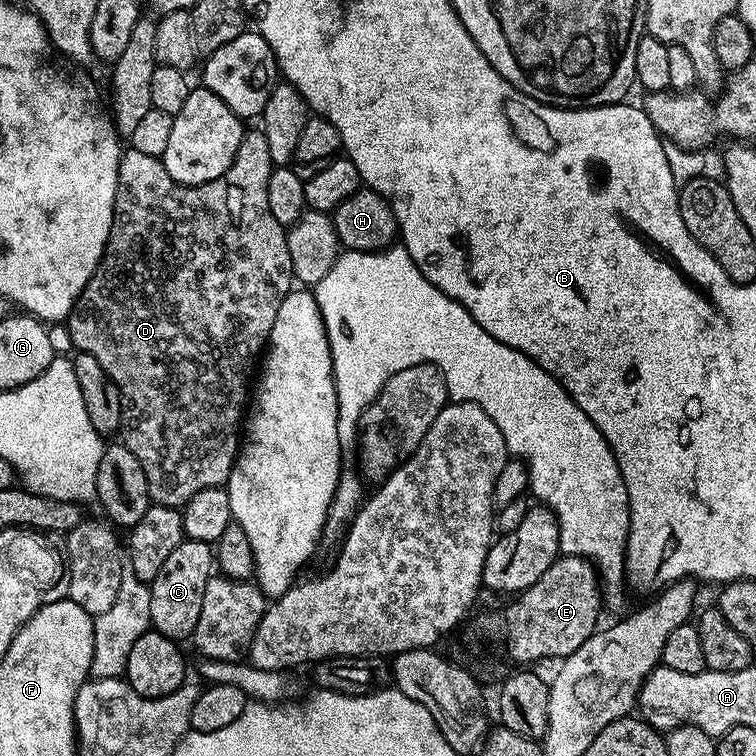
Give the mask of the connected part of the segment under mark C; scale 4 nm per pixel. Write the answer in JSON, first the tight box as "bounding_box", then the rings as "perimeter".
{"bounding_box":[150,539,214,642],"perimeter":[[[183,539],[176,547],[170,558],[158,570],[158,574],[150,581],[152,597],[150,598],[151,627],[161,636],[167,636],[173,642],[187,641],[193,630],[198,626],[198,618],[202,614],[202,594],[206,594],[206,582],[214,574],[214,548],[213,545],[197,540]]]}

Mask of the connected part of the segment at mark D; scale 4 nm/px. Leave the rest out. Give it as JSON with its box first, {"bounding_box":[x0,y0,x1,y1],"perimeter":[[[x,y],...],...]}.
{"bounding_box":[66,130,294,509],"perimeter":[[[263,130],[245,131],[242,146],[238,146],[238,154],[230,170],[214,178],[214,182],[199,184],[197,188],[185,188],[183,184],[174,183],[168,171],[164,169],[161,157],[139,153],[134,147],[129,147],[121,155],[116,201],[112,207],[112,230],[104,248],[104,257],[100,259],[96,273],[76,299],[76,306],[66,321],[66,327],[68,336],[72,339],[73,349],[98,358],[98,366],[102,366],[114,386],[118,386],[122,402],[122,443],[131,450],[134,458],[138,458],[138,462],[142,462],[153,504],[179,509],[190,498],[194,498],[198,490],[227,485],[232,467],[236,465],[242,443],[242,421],[245,419],[246,405],[250,400],[248,375],[252,372],[252,359],[256,355],[257,359],[265,351],[268,335],[278,314],[278,306],[294,288],[288,234],[285,225],[280,224],[274,214],[270,214],[268,183],[273,167],[270,145],[266,143]]]}

